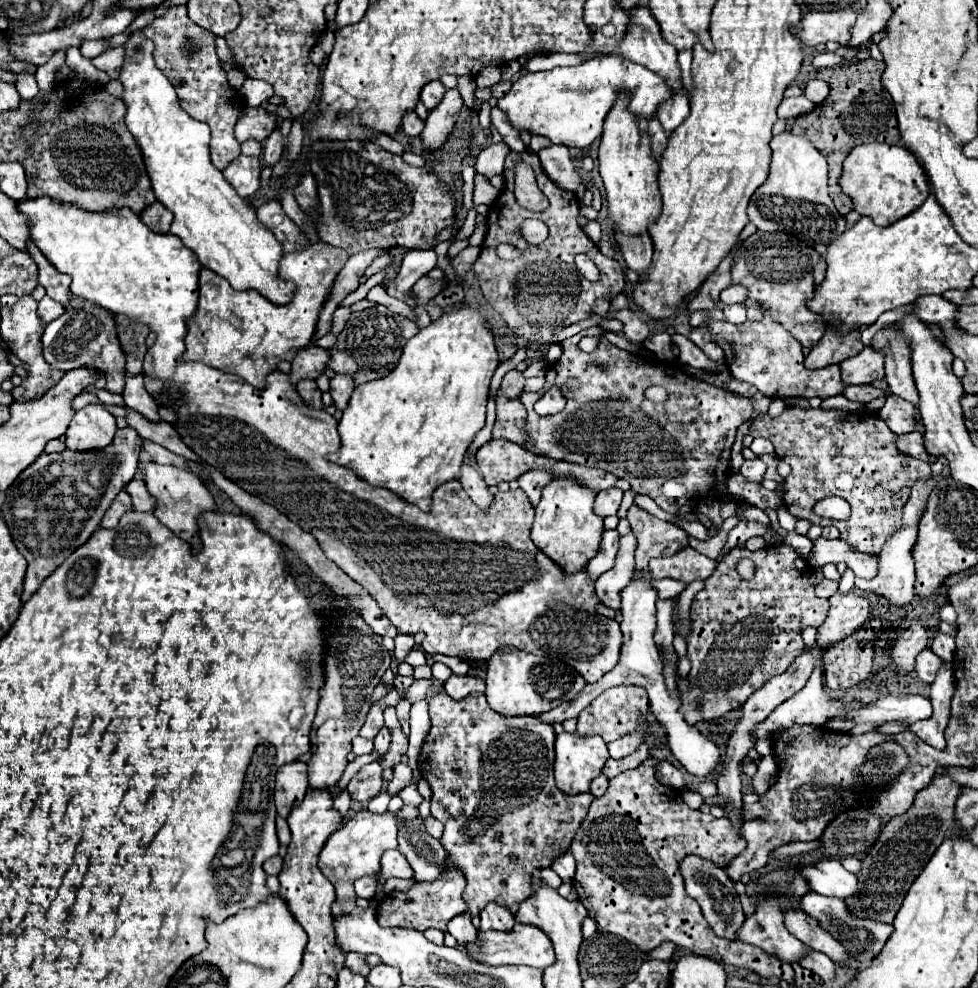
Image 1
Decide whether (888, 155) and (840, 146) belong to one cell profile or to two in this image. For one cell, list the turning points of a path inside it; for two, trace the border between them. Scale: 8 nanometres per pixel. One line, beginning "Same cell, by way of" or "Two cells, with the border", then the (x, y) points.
Two cells, with the border (841, 187), (839, 178), (843, 171), (843, 162), (849, 155), (849, 152), (855, 149), (855, 146), (871, 142), (900, 145)

